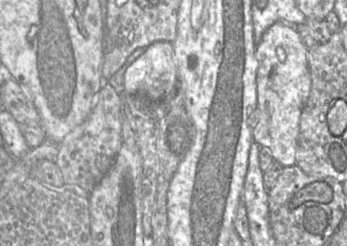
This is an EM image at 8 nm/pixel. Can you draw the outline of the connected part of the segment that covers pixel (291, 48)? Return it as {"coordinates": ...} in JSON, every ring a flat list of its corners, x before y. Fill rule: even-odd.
{"coordinates":[[276,22,265,30,257,43,257,109,253,140,271,152,281,165,296,165,296,150,302,109,311,90,311,74,307,61,308,48,294,24]]}

